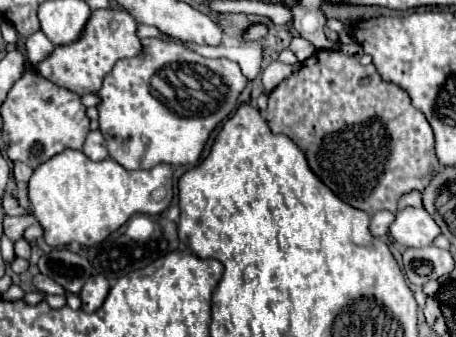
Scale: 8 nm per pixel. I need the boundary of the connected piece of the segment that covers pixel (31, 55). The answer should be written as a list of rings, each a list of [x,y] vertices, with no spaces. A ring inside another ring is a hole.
[[[38,31],[26,39],[26,53],[28,53],[28,59],[32,65],[38,65],[40,61],[44,61],[52,51],[54,51],[54,43],[42,31]]]

